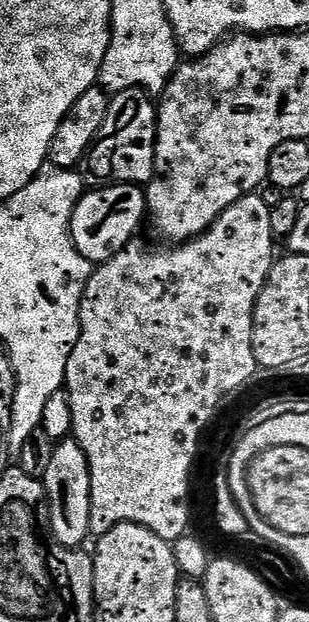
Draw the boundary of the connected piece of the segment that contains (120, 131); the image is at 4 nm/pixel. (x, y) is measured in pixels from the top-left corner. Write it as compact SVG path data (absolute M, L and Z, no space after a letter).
M128 90L110 97L107 120L103 120L103 128L87 155L87 167L98 178L98 183L149 183L153 178L157 143L157 112L154 99L144 90Z

